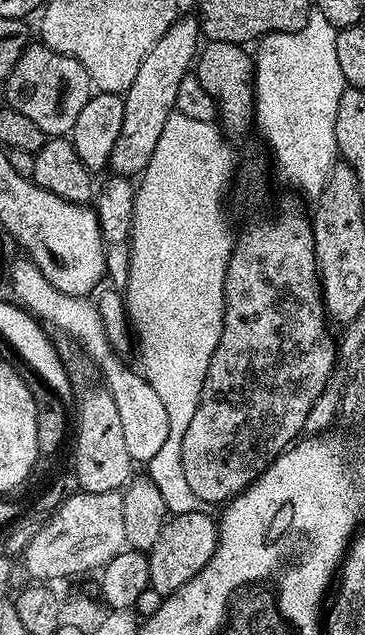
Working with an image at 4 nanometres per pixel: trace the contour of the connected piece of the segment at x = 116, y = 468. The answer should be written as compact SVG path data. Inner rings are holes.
M106 390L88 392L79 397L79 402L80 417L74 420L76 449L72 452L72 460L76 463L74 471L81 489L94 494L121 491L133 479L134 461L130 458L130 450L126 450L118 406L114 406L114 398Z

